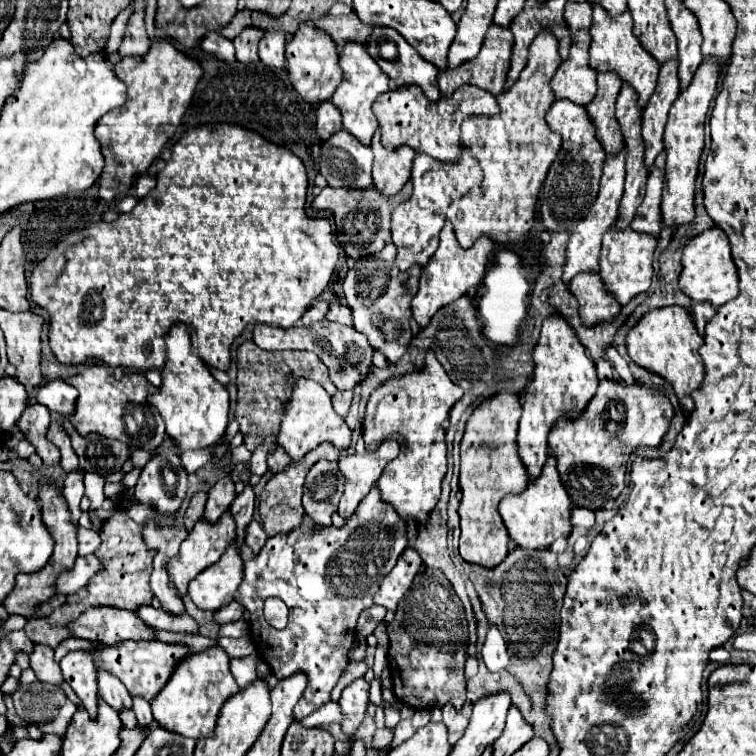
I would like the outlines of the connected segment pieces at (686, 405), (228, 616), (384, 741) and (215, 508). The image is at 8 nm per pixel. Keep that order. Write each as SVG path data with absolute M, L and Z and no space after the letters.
M678 305L652 309L638 321L638 325L626 337L626 349L630 359L636 365L648 369L650 373L664 377L672 385L680 407L688 413L694 409L692 391L696 391L700 387L700 381L704 381L704 363L698 355L702 343L704 341L698 335L690 313Z
M232 601L232 603L228 603L224 609L216 611L214 617L216 617L218 623L232 623L232 621L242 619L242 617L244 617L244 611L246 611L246 609L244 609L238 601Z
M376 729L376 735L374 735L374 739L372 739L372 749L380 749L380 747L384 747L384 745L388 745L392 741L392 731L390 729Z
M230 477L220 479L208 493L208 503L206 503L206 511L204 511L204 519L206 521L218 521L222 517L224 511L228 511L228 507L234 501L234 481Z

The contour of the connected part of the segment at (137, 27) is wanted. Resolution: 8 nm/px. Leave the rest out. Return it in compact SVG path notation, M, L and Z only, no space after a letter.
M138 11L138 13L132 13L130 19L128 19L128 25L126 25L126 33L122 37L122 45L118 47L118 53L124 57L124 55L144 55L142 47L148 45L148 39L146 39L146 33L144 33L144 11Z

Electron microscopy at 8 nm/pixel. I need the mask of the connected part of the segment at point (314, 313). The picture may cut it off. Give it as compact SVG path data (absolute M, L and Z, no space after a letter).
M318 301L318 305L310 307L310 309L304 313L304 317L302 317L300 323L304 323L304 325L316 323L316 321L324 319L324 315L328 313L328 309L330 309L330 303L328 303L328 301Z

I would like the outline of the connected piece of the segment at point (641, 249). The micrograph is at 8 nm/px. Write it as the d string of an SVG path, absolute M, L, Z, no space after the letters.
M610 227L604 233L602 249L600 249L600 277L604 283L604 289L616 297L616 301L624 307L630 303L632 297L638 293L646 293L652 283L652 253L656 249L658 239L652 235L636 233L632 229L618 231L616 227Z

